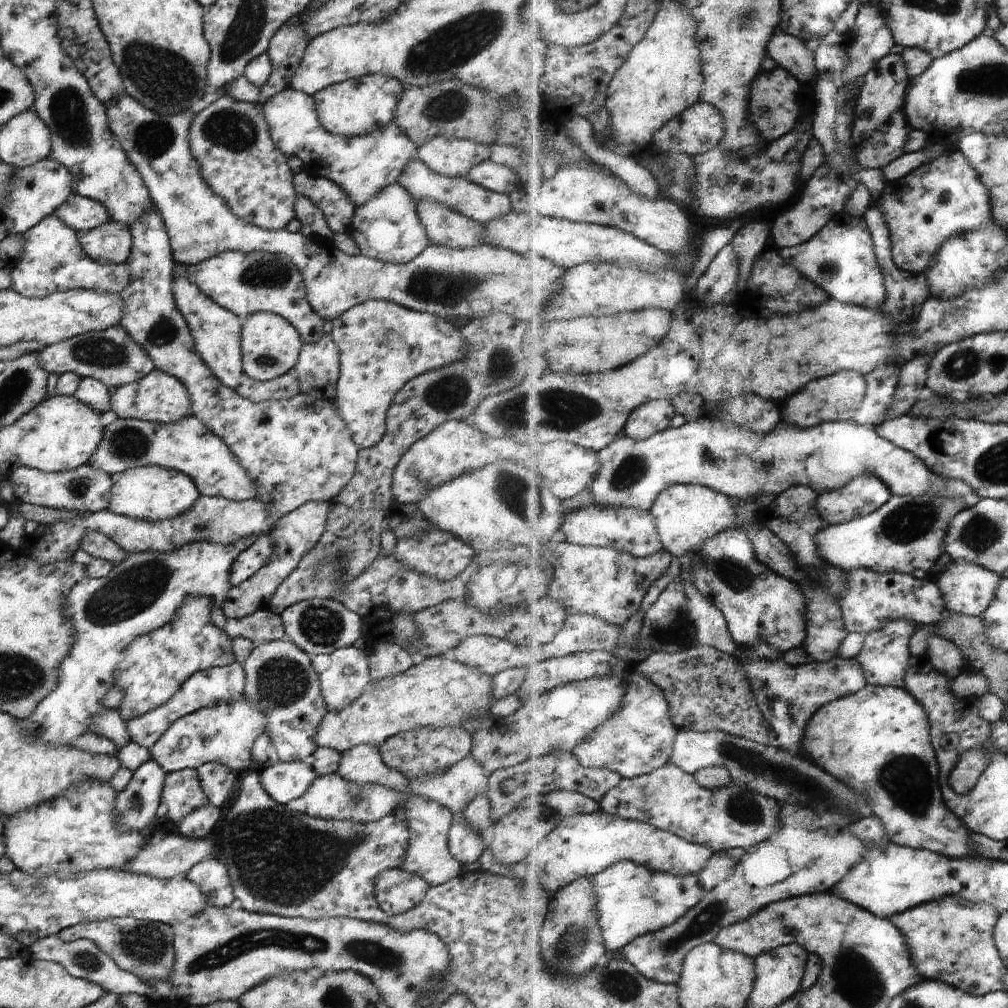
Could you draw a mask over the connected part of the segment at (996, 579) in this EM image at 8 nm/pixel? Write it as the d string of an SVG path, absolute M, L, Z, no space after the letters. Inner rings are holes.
M964 561L952 562L939 575L937 584L946 594L949 611L970 616L983 616L1005 580L993 570Z

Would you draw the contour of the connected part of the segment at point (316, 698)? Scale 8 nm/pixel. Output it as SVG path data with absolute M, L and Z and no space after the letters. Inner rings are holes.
M282 640L254 647L242 663L246 678L244 694L250 700L250 704L266 716L265 732L268 732L272 746L279 753L279 760L284 763L301 761L314 754L317 747L314 742L316 729L329 711L320 692L319 674L312 667L311 659L307 652L300 650L293 642Z

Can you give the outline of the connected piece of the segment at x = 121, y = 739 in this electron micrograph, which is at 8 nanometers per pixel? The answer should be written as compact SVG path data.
M117 709L102 710L100 714L92 716L90 722L90 730L94 730L94 734L102 734L102 738L108 738L110 742L114 742L117 748L124 748L128 742L132 741L126 722L122 720Z

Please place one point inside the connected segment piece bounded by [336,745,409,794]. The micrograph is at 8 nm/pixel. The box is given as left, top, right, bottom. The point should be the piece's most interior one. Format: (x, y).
(362, 765)

